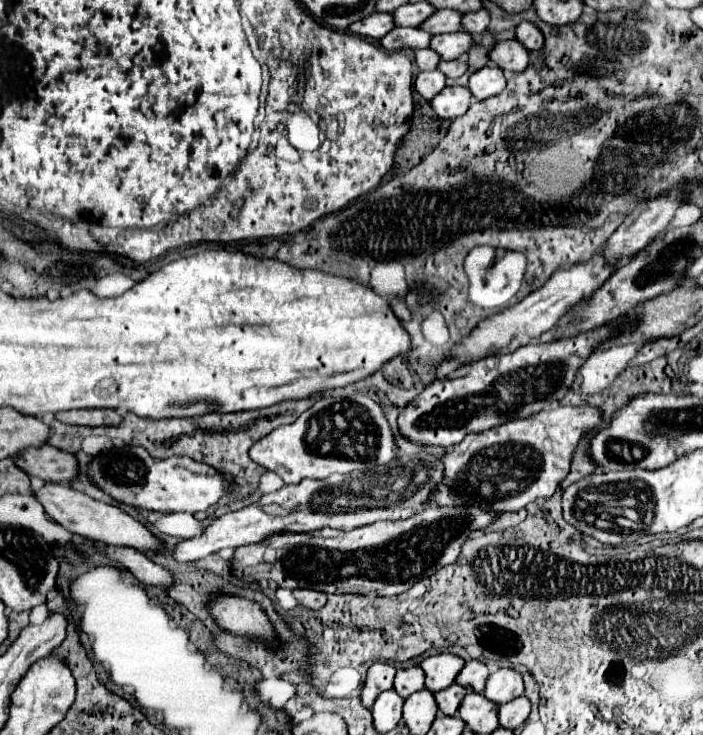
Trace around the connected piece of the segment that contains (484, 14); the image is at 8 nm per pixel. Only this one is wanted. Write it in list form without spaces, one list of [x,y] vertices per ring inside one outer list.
[[[482,8],[478,12],[468,12],[468,14],[464,14],[462,24],[464,24],[466,32],[470,32],[474,36],[482,34],[488,28],[488,24],[490,24],[490,12],[486,8]]]

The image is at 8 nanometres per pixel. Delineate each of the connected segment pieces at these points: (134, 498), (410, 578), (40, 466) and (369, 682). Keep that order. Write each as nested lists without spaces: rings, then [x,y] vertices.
[[[120,446],[110,452],[102,452],[90,462],[90,478],[96,486],[108,492],[112,498],[158,512],[200,512],[216,504],[226,492],[234,490],[234,480],[222,476],[216,468],[196,462],[192,458],[152,458],[142,446]]]
[[[430,506],[398,522],[374,522],[342,532],[322,528],[314,532],[274,534],[254,546],[236,548],[234,574],[248,582],[274,580],[280,588],[312,588],[326,594],[376,594],[396,596],[418,580],[454,564],[468,534],[492,524],[500,514],[478,506]]]
[[[50,444],[24,450],[16,464],[30,476],[38,476],[50,484],[68,484],[78,476],[76,456],[62,452]]]
[[[376,662],[376,664],[372,664],[368,668],[366,680],[364,680],[364,686],[362,686],[362,692],[360,692],[362,704],[370,708],[374,704],[374,700],[378,698],[380,692],[392,688],[394,676],[396,676],[396,668],[392,664],[388,664],[388,662]]]

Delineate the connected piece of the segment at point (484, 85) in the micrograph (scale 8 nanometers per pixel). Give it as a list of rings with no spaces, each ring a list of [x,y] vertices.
[[[486,64],[484,68],[476,70],[470,76],[468,88],[476,100],[486,100],[490,96],[496,96],[506,88],[504,70],[498,68],[496,64]]]

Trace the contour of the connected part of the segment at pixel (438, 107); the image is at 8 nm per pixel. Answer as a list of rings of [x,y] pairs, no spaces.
[[[446,86],[438,96],[432,98],[432,108],[440,118],[464,116],[470,108],[470,92],[464,86]]]

